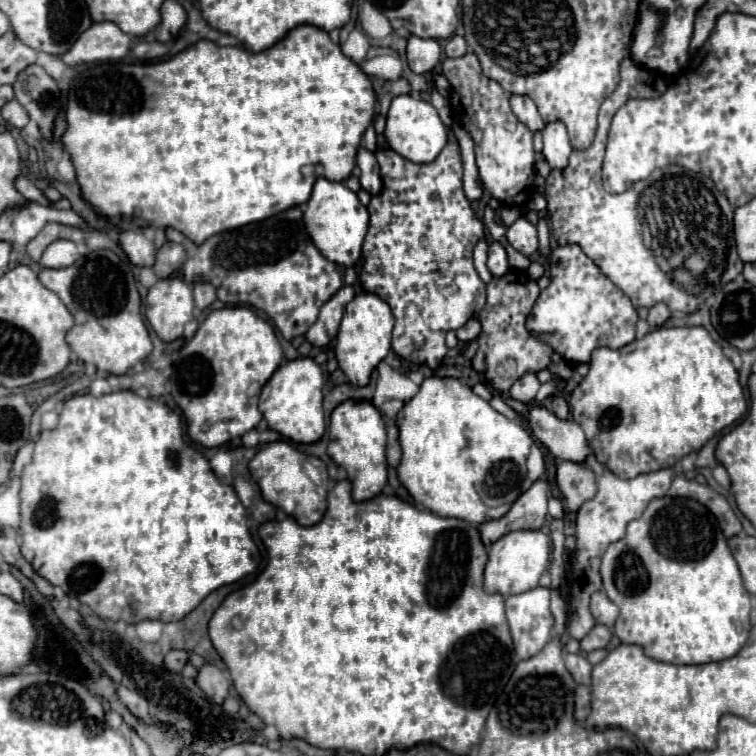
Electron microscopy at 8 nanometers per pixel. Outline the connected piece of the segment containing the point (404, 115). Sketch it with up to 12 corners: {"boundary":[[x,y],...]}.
{"boundary":[[413,96],[391,102],[389,146],[415,164],[447,144],[437,110]]}

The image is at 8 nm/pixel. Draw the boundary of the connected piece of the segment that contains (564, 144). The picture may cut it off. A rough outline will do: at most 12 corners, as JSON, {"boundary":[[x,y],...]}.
{"boundary":[[563,122],[543,130],[543,156],[551,168],[561,170],[571,156]]}

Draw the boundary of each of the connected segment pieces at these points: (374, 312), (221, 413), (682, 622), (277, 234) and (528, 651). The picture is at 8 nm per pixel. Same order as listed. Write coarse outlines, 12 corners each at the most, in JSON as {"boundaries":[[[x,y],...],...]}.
{"boundaries":[[[355,296],[335,356],[351,386],[367,386],[391,350],[393,314]],[[213,310],[181,348],[171,396],[217,448],[255,428],[281,366],[273,328]],[[651,500],[599,572],[623,644],[735,656],[751,596],[717,518]],[[301,208],[181,244],[189,284],[301,336],[343,286]],[[549,590],[505,598],[515,654],[535,656],[549,640]]]}

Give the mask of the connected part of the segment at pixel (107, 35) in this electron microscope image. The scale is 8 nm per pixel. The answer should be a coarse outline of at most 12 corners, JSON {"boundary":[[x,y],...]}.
{"boundary":[[95,22],[59,56],[67,66],[127,56],[131,38]]}

